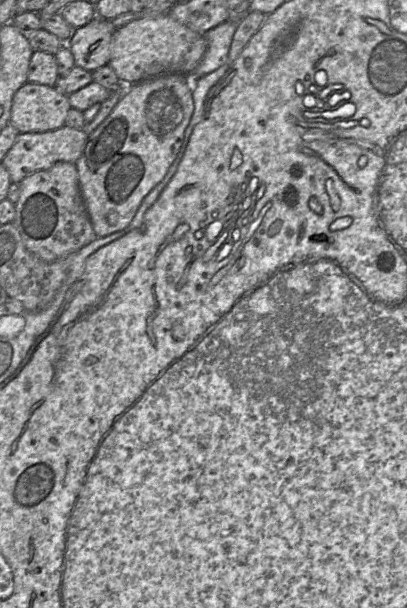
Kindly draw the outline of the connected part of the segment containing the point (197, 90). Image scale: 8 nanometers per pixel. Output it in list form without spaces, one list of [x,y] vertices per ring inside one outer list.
[[[224,64],[217,70],[202,76],[193,82],[193,103],[194,111],[190,122],[185,130],[184,140],[179,151],[186,151],[189,144],[190,137],[196,124],[198,124],[205,111],[205,101],[212,89],[219,83],[219,81],[226,75],[230,64]]]

